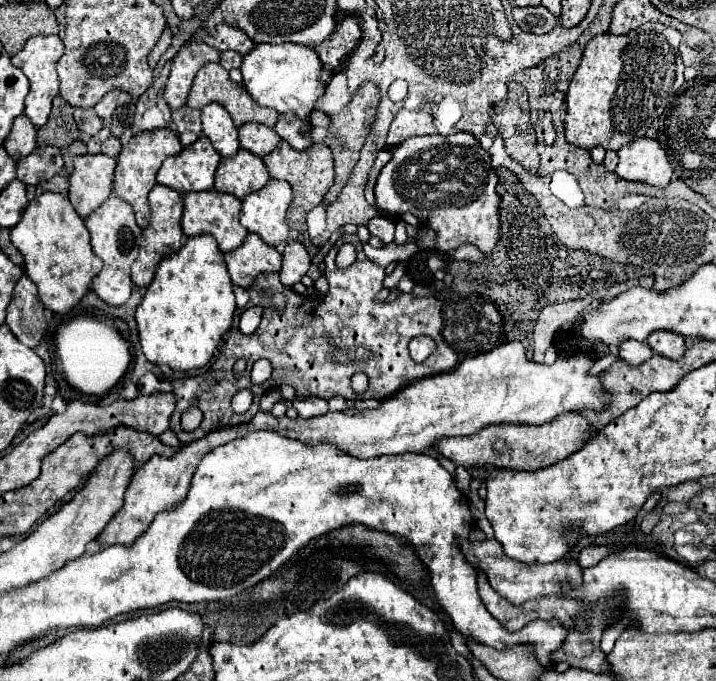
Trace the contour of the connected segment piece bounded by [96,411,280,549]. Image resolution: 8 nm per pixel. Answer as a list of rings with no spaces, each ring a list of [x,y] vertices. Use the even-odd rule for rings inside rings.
[[[258,411],[252,417],[252,421],[248,421],[248,423],[214,429],[214,431],[208,431],[202,439],[196,439],[196,441],[192,441],[188,445],[180,445],[180,449],[172,457],[158,457],[158,455],[150,457],[146,463],[142,463],[136,469],[136,473],[132,477],[132,483],[130,483],[130,487],[126,491],[126,497],[124,497],[124,507],[104,527],[104,533],[96,539],[98,545],[102,549],[110,547],[110,545],[132,545],[134,539],[138,539],[148,529],[148,525],[154,521],[154,517],[160,511],[172,509],[176,503],[180,503],[186,497],[186,491],[190,487],[190,479],[192,479],[198,463],[202,461],[202,457],[206,453],[210,453],[214,447],[222,445],[222,443],[228,443],[232,439],[238,439],[238,437],[246,435],[248,431],[258,431],[258,429],[278,431],[278,421],[280,419],[276,419],[270,411]]]

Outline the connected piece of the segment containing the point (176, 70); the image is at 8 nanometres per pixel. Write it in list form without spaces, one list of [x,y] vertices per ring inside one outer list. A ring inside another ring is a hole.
[[[188,41],[182,45],[182,49],[172,61],[172,71],[164,89],[164,99],[170,105],[170,109],[180,109],[186,103],[192,79],[196,77],[198,69],[204,63],[216,63],[218,59],[220,53],[202,41]]]

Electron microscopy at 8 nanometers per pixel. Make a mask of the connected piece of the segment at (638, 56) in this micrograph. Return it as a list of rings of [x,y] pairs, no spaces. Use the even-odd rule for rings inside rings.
[[[644,23],[626,35],[612,35],[612,33],[596,35],[586,45],[582,61],[566,93],[566,119],[564,119],[566,141],[582,149],[592,149],[600,145],[604,149],[618,151],[622,145],[638,137],[644,137],[646,129],[652,125],[656,117],[664,113],[664,109],[670,103],[670,97],[684,83],[682,75],[684,63],[678,53],[678,43],[680,43],[680,31],[662,23]]]

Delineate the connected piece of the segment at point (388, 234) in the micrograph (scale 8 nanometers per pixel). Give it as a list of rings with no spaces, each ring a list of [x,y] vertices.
[[[374,217],[366,225],[370,229],[370,235],[382,239],[386,245],[394,241],[394,221],[388,217]]]

